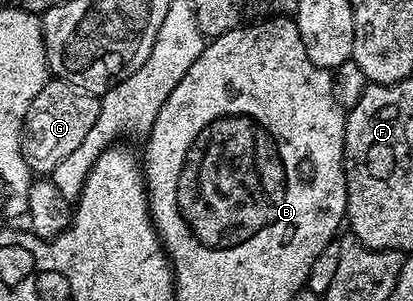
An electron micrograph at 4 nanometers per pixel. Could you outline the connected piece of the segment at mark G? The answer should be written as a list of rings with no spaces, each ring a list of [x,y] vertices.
[[[47,80],[28,107],[22,131],[22,158],[28,163],[31,174],[53,174],[55,167],[84,143],[92,123],[96,123],[96,115],[100,115],[100,100],[95,94],[85,93],[66,81]]]

